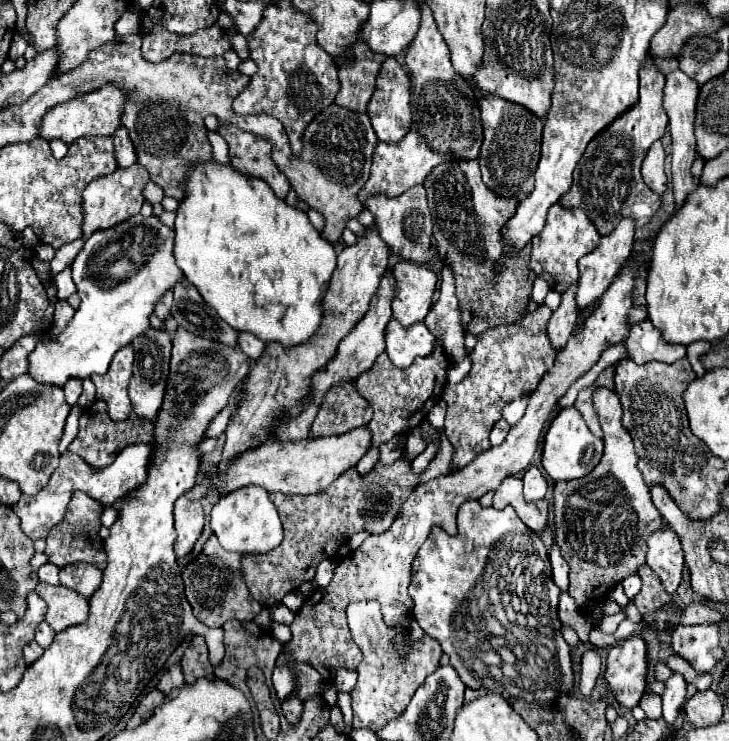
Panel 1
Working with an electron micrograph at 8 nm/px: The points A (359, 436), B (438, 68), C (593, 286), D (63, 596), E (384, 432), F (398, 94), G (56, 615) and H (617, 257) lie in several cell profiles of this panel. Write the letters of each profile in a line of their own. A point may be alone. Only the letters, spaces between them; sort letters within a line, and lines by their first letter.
A
B
C H
D G
E
F

